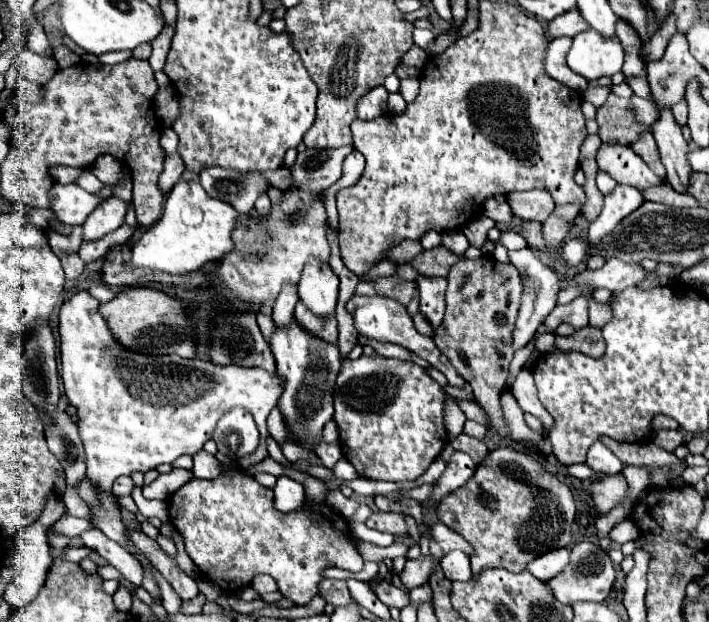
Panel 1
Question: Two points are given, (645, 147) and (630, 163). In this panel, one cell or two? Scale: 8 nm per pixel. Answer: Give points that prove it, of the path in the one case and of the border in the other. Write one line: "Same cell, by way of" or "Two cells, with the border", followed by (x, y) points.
Two cells, with the border (631, 145), (631, 149), (634, 150), (634, 152), (638, 154), (638, 156), (642, 158), (642, 160), (660, 178), (665, 179)

